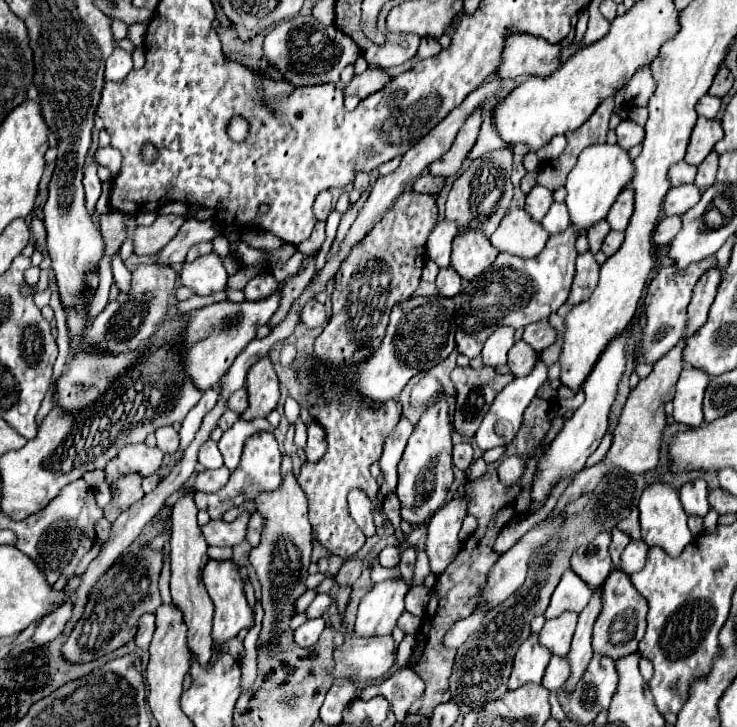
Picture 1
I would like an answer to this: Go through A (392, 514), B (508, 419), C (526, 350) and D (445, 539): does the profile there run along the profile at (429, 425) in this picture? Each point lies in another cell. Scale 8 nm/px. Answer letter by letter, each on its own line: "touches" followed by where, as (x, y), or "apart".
A: touches (399, 505)
B: apart
C: apart
D: touches (433, 512)

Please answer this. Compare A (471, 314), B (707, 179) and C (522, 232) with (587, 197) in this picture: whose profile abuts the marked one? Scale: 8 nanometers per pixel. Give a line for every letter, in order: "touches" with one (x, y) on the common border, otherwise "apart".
A: touches (574, 230)
B: apart
C: apart

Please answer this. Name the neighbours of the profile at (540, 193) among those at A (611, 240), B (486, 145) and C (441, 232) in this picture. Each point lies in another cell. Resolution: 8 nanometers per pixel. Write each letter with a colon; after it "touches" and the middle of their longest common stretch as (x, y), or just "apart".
A: apart
B: apart
C: apart

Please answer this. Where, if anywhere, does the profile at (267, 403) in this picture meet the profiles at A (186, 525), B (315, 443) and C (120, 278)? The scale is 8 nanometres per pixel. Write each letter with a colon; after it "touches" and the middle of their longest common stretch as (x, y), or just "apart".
A: apart
B: apart
C: apart

